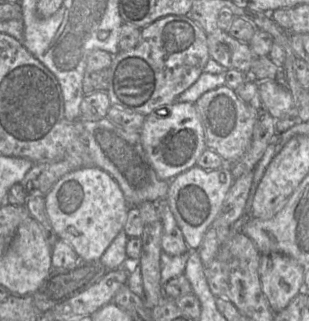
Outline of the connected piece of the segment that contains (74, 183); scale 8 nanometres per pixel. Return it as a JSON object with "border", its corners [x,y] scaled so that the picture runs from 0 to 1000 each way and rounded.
{"border":[[[307,517],[252,523],[201,548],[146,607],[146,645],[188,741],[230,763],[259,807],[282,813],[327,804],[398,713],[417,651],[375,561],[353,539]]]}

